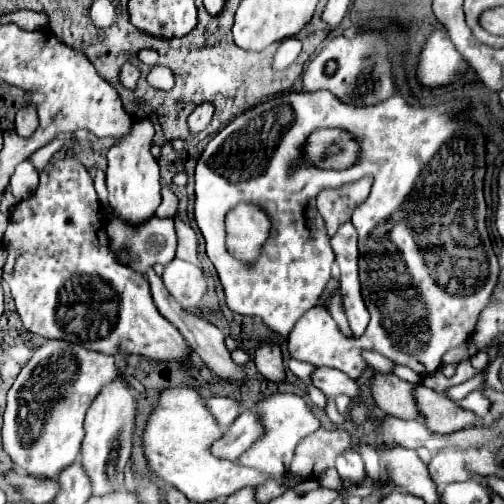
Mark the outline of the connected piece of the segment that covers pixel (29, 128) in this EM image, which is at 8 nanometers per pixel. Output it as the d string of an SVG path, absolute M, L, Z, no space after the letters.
M28 104L26 108L22 108L22 110L16 114L16 132L18 132L22 138L30 138L36 128L38 128L36 106L34 106L34 104Z

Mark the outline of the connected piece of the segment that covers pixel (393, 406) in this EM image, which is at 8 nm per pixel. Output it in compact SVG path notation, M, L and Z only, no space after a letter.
M374 372L370 382L372 382L370 394L378 408L402 420L418 418L410 382L404 382L394 374L382 374L382 372Z

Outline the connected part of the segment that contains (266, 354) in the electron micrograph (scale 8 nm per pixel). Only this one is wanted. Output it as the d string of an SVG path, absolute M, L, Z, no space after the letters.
M260 342L254 352L254 362L260 374L272 382L284 380L284 366L282 366L282 352L278 344Z

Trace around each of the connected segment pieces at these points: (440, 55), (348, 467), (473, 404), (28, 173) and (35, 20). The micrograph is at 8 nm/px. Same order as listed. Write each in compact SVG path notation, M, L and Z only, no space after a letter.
M436 32L422 50L418 64L418 80L424 86L450 84L456 76L464 74L466 62L456 52L454 44L440 32Z
M356 450L344 452L344 456L340 456L340 460L336 460L336 470L338 470L338 474L342 478L350 480L356 486L366 480L364 462L362 462L362 458L360 458L360 454Z
M480 390L470 392L466 398L460 400L459 405L462 406L464 410L474 412L478 418L488 418L488 416L490 416L490 410L492 410L490 398L484 396Z
M24 160L22 164L16 166L12 178L10 178L10 190L12 190L12 196L20 202L20 200L26 200L34 194L38 186L38 172L36 168L32 168L32 164L28 164L28 160Z
M22 10L22 12L12 12L10 14L10 22L18 24L22 30L36 30L36 28L44 28L46 26L46 18L36 14L36 12L28 12L28 10Z

